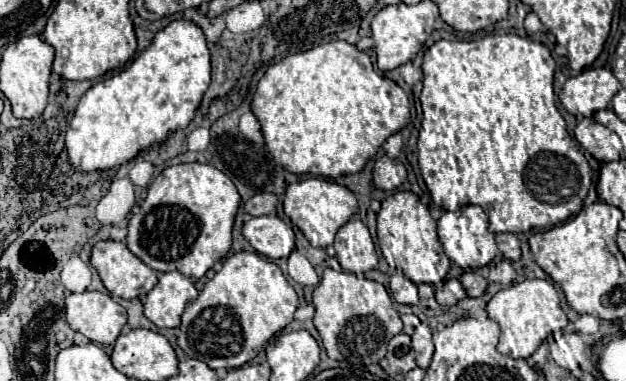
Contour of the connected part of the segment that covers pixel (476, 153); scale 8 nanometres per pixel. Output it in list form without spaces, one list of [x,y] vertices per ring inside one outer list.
[[[513,33],[503,35],[487,35],[477,41],[435,41],[423,55],[423,91],[420,101],[423,107],[423,121],[421,121],[421,133],[419,133],[419,167],[421,175],[425,179],[425,185],[431,193],[431,199],[437,207],[443,207],[447,211],[457,211],[465,205],[479,205],[487,217],[493,233],[527,233],[533,229],[545,229],[553,227],[583,207],[583,199],[587,197],[587,189],[591,185],[591,167],[579,147],[579,143],[567,133],[565,119],[557,111],[555,105],[555,93],[553,93],[553,73],[555,73],[555,61],[549,53],[549,49],[533,41],[531,37],[519,37]]]

